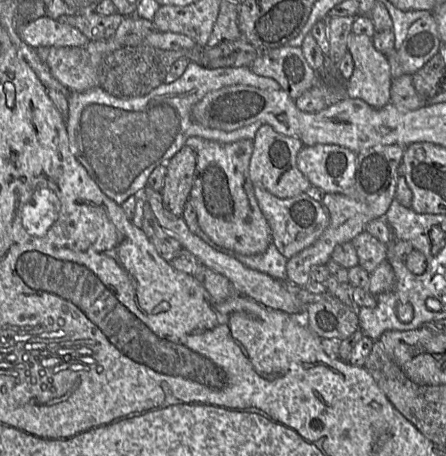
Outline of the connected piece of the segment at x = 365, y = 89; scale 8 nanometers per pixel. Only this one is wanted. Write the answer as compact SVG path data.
M351 32L348 38L348 52L354 69L346 81L348 98L361 99L374 108L382 108L390 102L392 77L389 62L377 51L372 38Z

